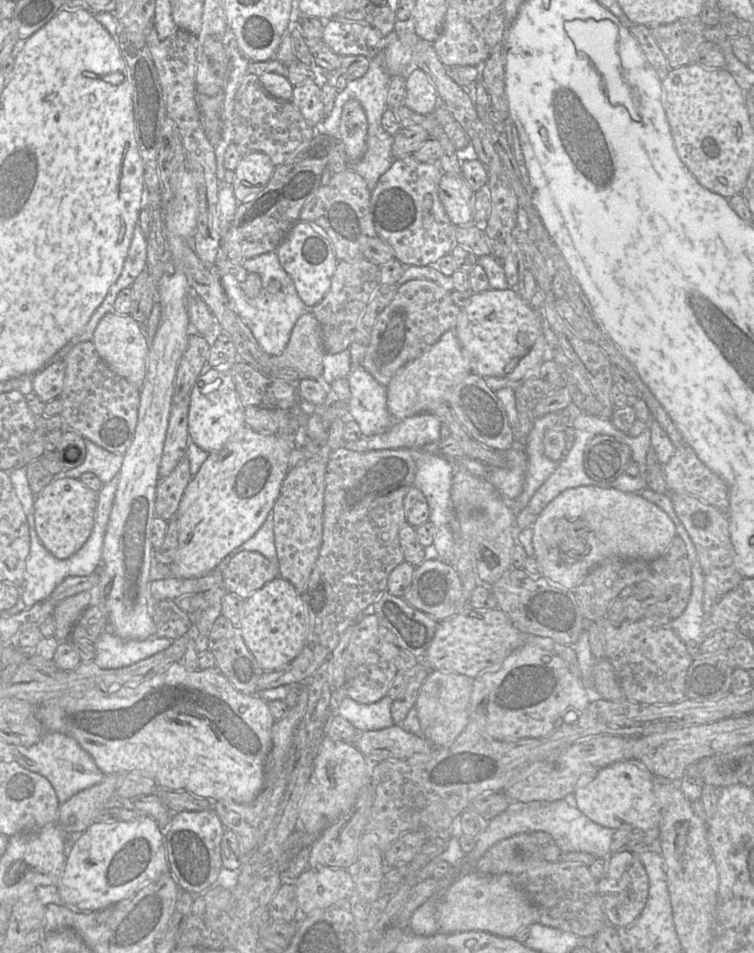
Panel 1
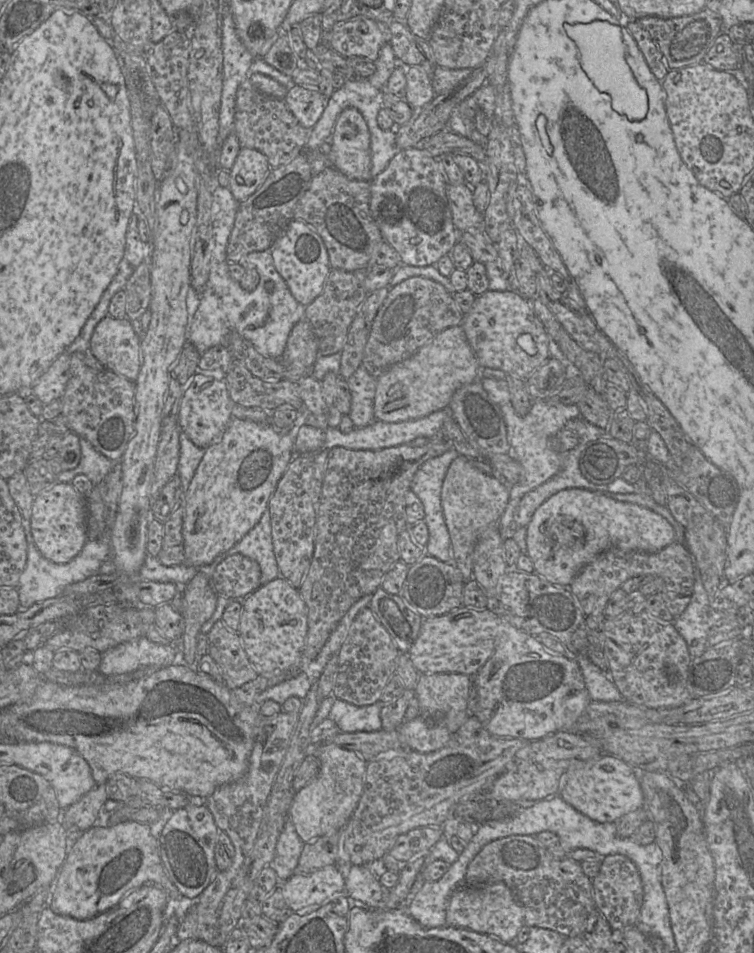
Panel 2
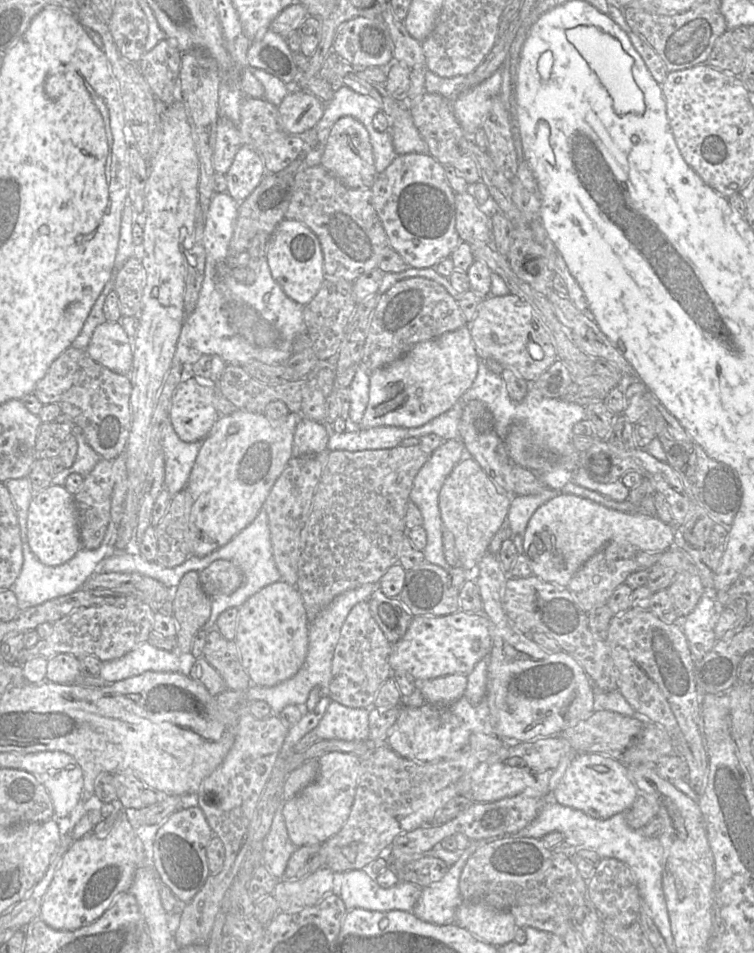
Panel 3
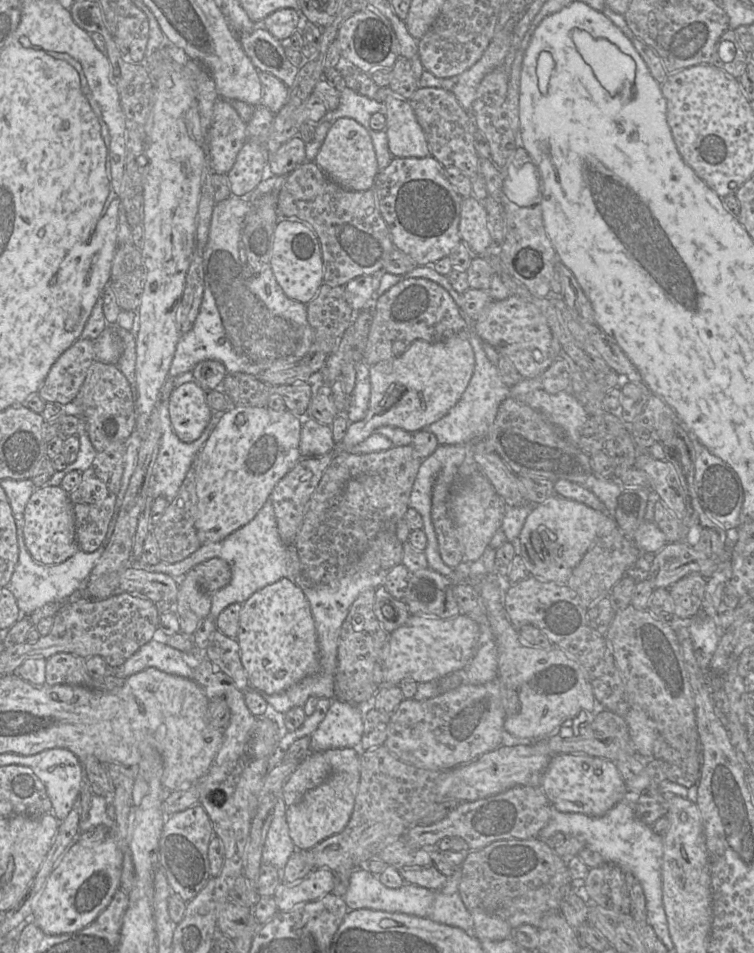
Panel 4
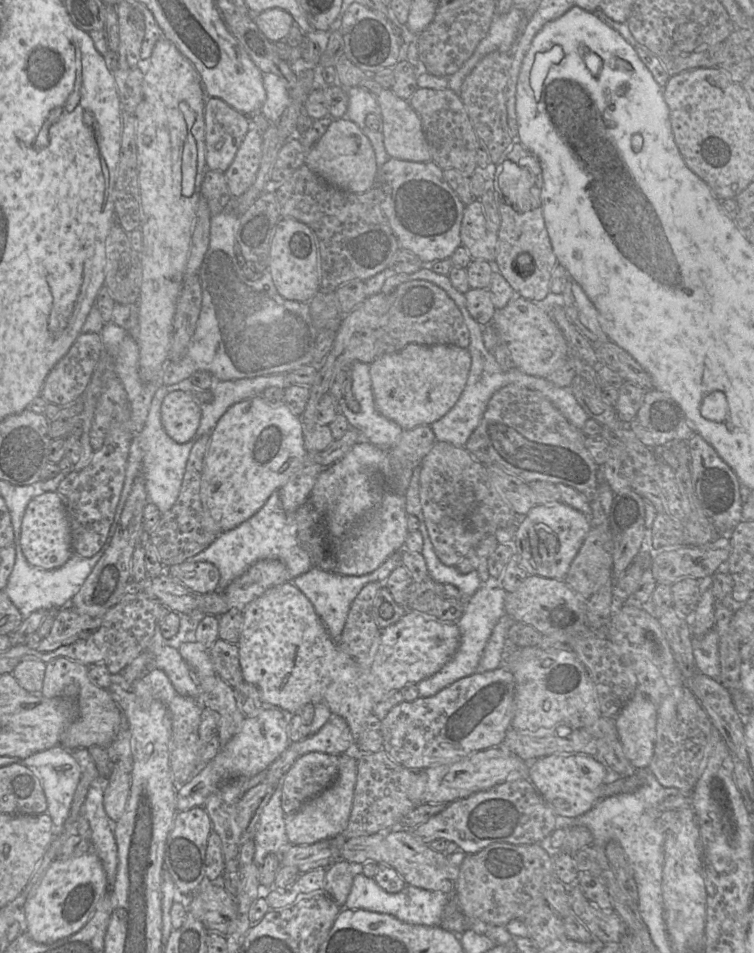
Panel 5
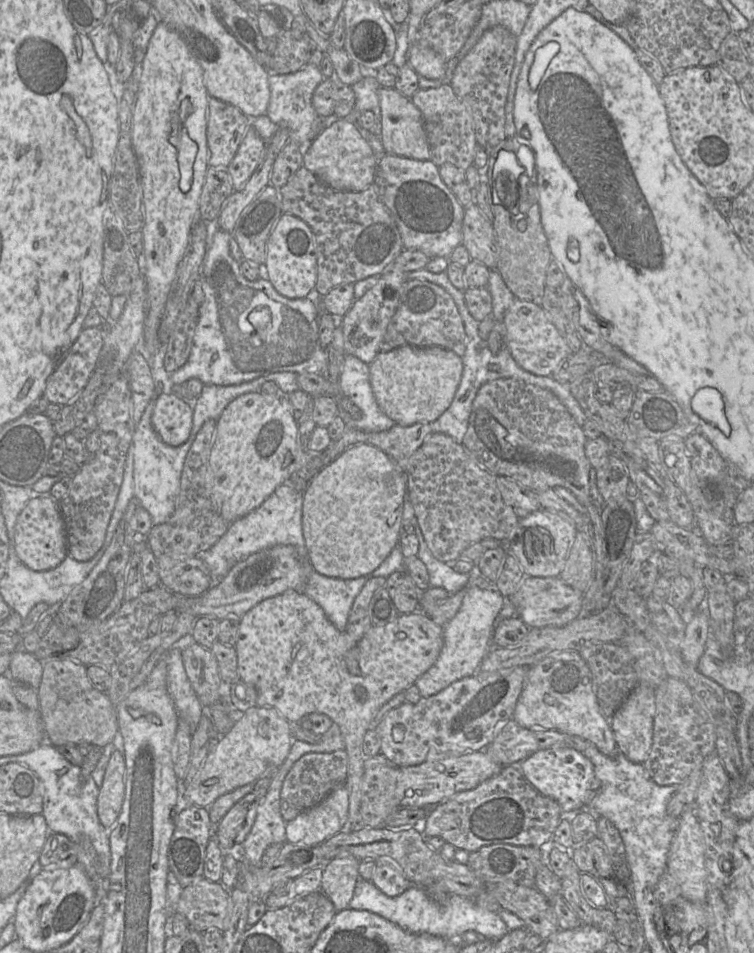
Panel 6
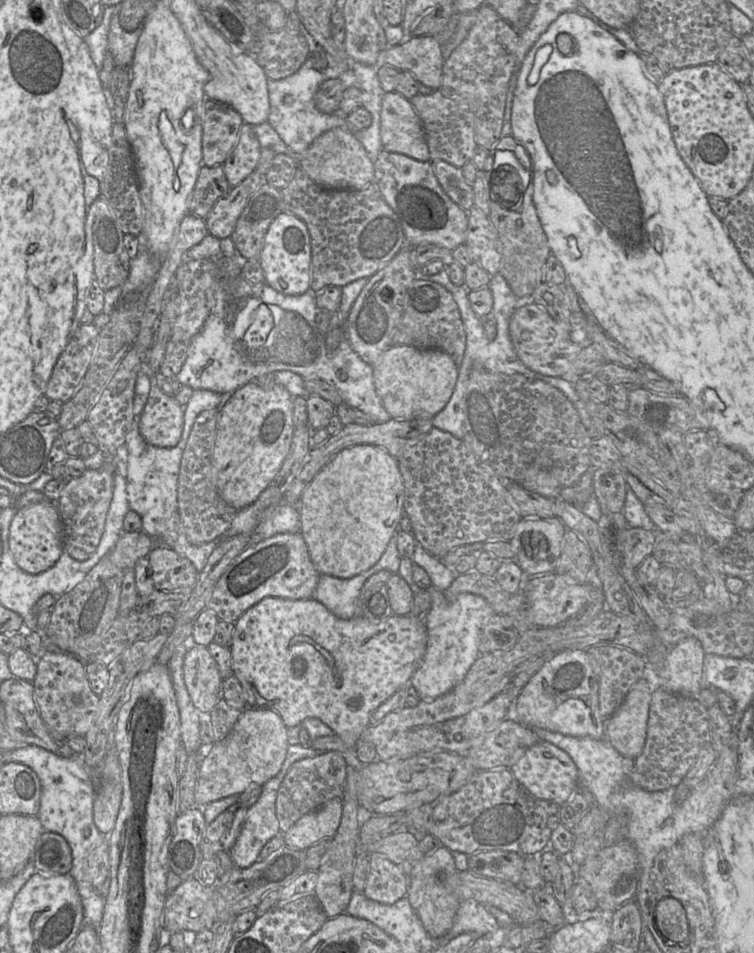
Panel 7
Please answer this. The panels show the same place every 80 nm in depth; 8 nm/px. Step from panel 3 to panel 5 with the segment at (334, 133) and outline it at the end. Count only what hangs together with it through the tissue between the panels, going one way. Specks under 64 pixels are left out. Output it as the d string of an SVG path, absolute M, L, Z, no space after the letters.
M334 119L306 154L304 164L333 186L347 192L364 193L376 184L375 153L369 139L352 121Z

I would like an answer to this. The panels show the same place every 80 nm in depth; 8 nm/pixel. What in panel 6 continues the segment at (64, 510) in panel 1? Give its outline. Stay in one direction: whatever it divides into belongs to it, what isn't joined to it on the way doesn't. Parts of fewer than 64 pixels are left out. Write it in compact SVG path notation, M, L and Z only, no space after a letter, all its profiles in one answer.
M49 493L30 499L17 517L15 551L21 562L34 571L46 571L59 566L68 555L64 520L59 501Z

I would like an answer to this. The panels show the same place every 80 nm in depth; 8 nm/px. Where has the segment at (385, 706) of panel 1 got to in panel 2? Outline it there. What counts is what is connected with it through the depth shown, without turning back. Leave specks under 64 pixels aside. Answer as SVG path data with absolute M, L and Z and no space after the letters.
M335 699L328 718L332 719L343 733L372 732L382 729L380 712L386 703L377 701L366 706L356 706Z

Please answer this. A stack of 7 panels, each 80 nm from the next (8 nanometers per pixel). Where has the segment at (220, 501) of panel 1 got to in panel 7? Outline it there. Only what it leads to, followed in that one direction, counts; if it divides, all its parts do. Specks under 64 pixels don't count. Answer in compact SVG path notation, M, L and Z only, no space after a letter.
M249 382L226 397L219 409L213 462L221 498L238 511L254 503L274 482L295 431L293 396L280 384L263 389Z

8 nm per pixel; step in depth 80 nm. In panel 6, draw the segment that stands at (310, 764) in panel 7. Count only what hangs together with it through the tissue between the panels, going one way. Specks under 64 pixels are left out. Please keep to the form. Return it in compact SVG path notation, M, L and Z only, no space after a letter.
M345 750L310 752L298 759L286 775L280 794L280 812L286 823L301 812L319 804L336 788L345 785L347 772L348 755Z

